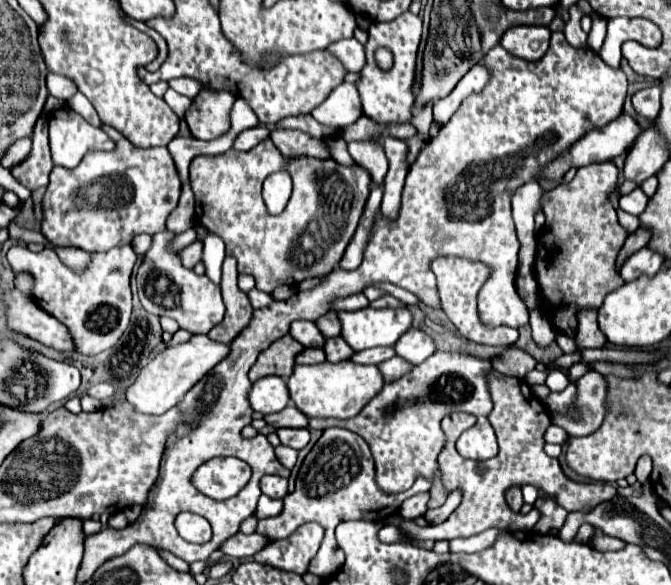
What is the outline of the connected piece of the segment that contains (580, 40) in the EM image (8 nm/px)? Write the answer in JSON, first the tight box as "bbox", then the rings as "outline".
{"bbox":[563,5,587,47],"outline":[[[573,5],[569,9],[569,15],[571,15],[571,19],[565,23],[565,31],[563,31],[565,37],[567,37],[567,41],[573,47],[587,47],[587,33],[581,29],[579,19],[577,19],[577,15],[583,15],[583,13],[577,9],[577,5]]]}

